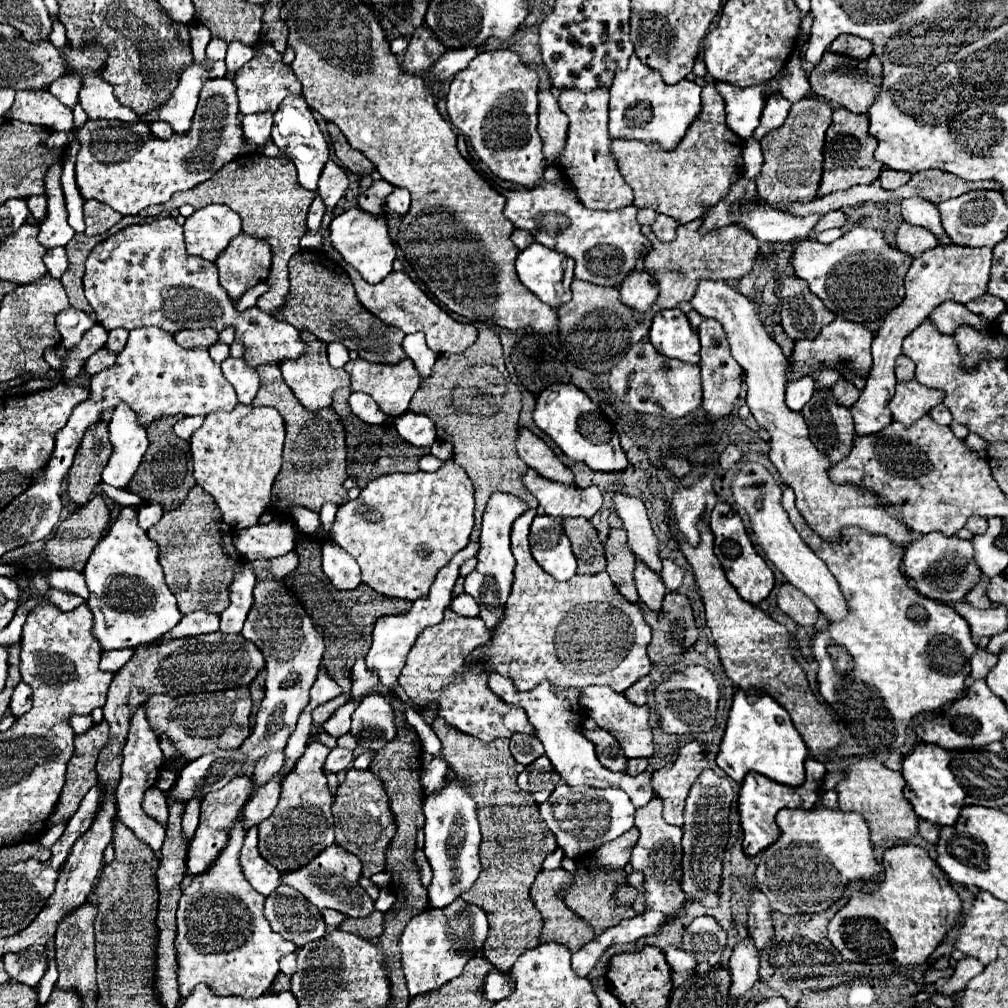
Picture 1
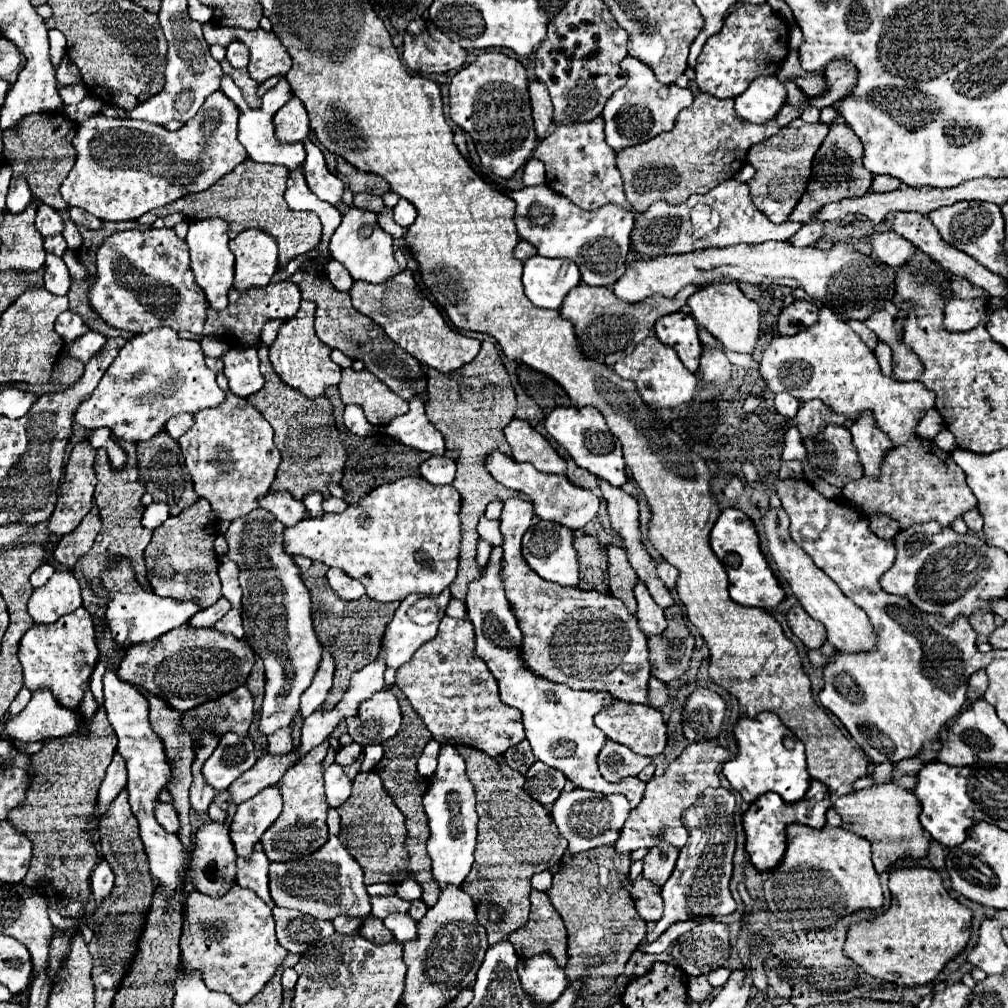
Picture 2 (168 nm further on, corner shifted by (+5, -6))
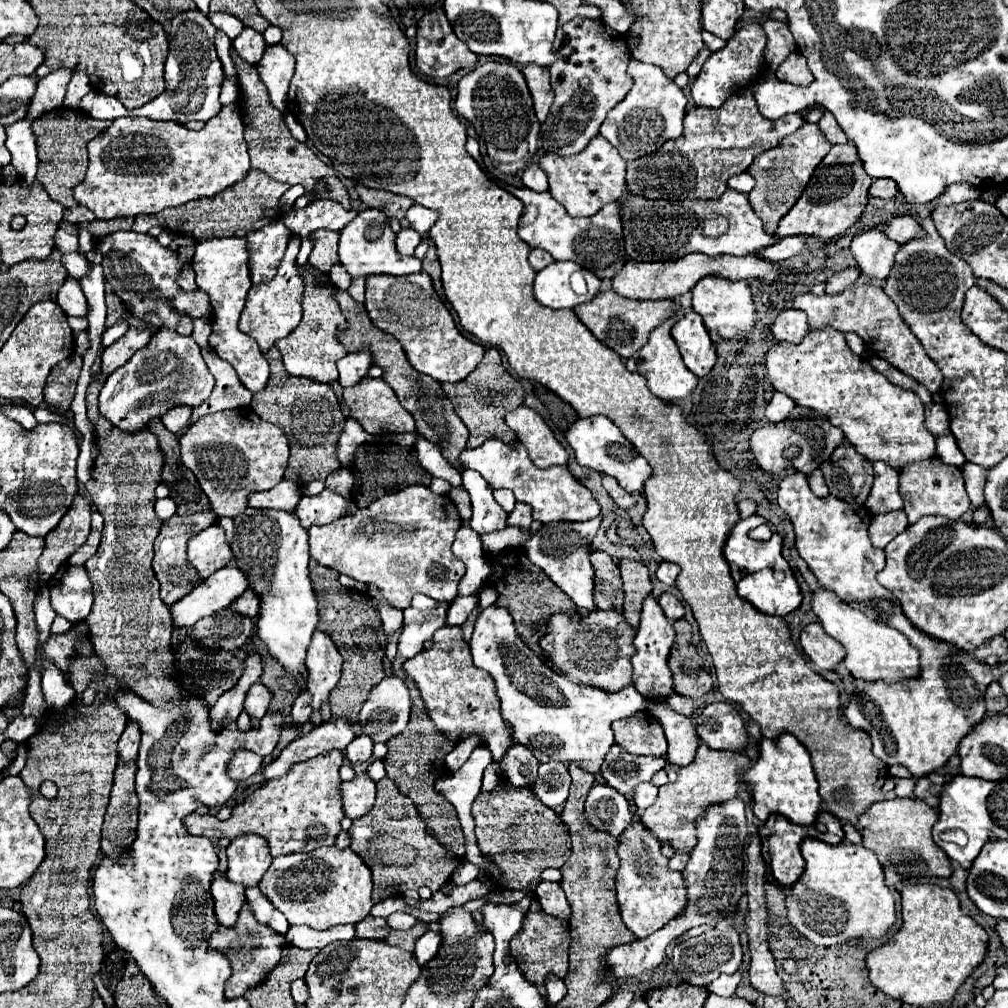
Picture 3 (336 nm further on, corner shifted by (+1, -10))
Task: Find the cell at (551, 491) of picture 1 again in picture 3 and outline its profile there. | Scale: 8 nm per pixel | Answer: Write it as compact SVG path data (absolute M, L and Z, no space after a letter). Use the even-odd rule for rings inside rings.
M490 438L482 446L462 452L460 460L466 468L480 472L494 490L512 490L518 502L532 506L534 520L540 520L544 524L554 520L590 520L600 514L600 504L594 500L592 492L570 474L568 466L552 466L546 470L534 466L528 450L518 440L506 444L498 438Z

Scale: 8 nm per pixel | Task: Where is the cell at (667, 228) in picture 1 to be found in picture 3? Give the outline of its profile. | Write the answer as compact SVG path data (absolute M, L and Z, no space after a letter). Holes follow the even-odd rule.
M726 190L718 200L682 202L650 200L630 194L624 202L620 200L620 206L626 254L628 258L640 262L668 262L692 252L702 252L708 256L746 256L778 240L762 230L762 220L754 210L750 210L748 198L736 190Z

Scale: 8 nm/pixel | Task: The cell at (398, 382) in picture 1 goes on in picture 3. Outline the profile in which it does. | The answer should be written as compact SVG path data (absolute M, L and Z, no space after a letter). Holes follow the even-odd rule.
M364 378L360 384L344 388L344 402L350 406L350 416L360 422L368 434L396 434L416 432L412 416L400 406L394 390L382 378Z

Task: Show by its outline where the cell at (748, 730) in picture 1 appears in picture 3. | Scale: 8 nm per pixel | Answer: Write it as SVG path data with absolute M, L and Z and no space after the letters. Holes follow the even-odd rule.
M782 734L778 740L762 738L760 756L756 764L746 772L746 782L752 788L752 810L762 822L766 822L772 814L780 814L794 824L810 826L822 812L818 782L810 764L810 754L792 734Z

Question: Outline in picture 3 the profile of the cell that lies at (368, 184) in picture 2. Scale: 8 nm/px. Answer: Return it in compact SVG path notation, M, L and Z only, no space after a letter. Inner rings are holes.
M362 184L356 186L356 192L360 194L360 200L364 206L384 210L390 218L396 218L396 220L402 220L406 216L406 210L414 204L412 198L398 196L398 194L384 192L384 190L372 190L372 188L366 188Z

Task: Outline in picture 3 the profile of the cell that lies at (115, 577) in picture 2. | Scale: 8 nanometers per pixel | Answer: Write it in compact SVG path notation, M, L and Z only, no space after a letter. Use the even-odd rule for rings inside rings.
M234 564L224 566L172 606L172 626L194 626L194 622L200 618L228 608L246 588L246 574L242 574L242 570L238 570Z

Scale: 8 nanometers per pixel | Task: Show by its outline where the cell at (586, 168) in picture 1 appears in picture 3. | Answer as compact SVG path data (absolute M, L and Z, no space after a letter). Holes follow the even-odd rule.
M602 136L590 140L590 144L572 158L556 154L544 154L538 162L550 180L550 194L566 208L570 216L592 216L604 204L614 202L626 190L626 162L618 150Z

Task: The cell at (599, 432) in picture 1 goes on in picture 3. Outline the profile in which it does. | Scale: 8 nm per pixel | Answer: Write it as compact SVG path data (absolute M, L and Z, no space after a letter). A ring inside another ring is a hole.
M592 416L592 418L576 420L568 428L566 440L572 446L580 466L586 466L586 468L592 468L596 472L614 476L620 482L620 486L630 494L632 492L642 492L646 480L652 476L652 468L648 466L648 460L636 452L634 444L606 416Z

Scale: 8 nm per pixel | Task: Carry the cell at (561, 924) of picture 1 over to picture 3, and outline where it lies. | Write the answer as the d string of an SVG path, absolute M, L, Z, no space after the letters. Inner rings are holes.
M532 908L526 914L526 918L522 922L522 930L510 940L510 954L518 962L522 976L526 976L526 980L536 984L536 988L542 992L542 996L546 996L546 990L544 990L546 974L556 974L560 978L564 978L568 974L568 948L570 948L568 924L538 908Z

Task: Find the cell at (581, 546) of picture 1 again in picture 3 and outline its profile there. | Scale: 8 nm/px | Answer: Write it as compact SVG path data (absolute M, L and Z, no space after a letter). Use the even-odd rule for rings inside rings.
M592 550L590 562L596 570L596 588L594 588L594 600L600 610L616 610L622 612L624 604L624 592L622 592L622 578L618 564L606 554Z

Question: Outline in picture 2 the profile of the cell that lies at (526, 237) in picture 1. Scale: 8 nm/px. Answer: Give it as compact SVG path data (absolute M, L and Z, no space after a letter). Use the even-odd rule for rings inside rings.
M520 240L518 242L518 246L514 248L514 258L518 258L518 260L528 260L530 256L534 256L536 254L536 248L532 246L532 244L528 244L526 240Z

